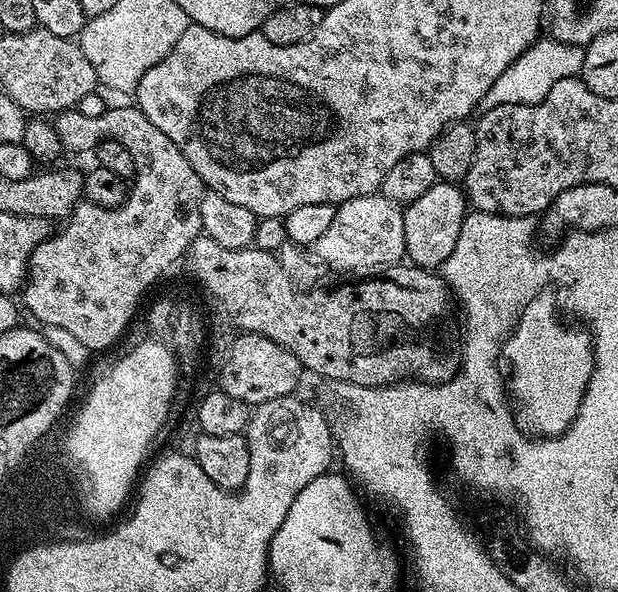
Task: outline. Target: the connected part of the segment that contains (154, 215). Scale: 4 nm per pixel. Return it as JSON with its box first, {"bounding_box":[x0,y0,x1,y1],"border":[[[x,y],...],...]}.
{"bounding_box":[20,106,204,352],"border":[[[110,106],[98,118],[88,118],[77,110],[67,110],[57,113],[53,125],[67,149],[71,148],[74,152],[82,152],[85,148],[94,150],[102,140],[115,140],[124,146],[124,150],[128,150],[128,154],[132,154],[134,163],[134,178],[125,202],[118,208],[101,209],[100,214],[94,214],[98,216],[71,215],[59,232],[57,229],[40,241],[30,255],[30,271],[20,292],[27,310],[40,323],[47,324],[50,328],[59,328],[60,331],[67,332],[76,343],[83,344],[94,352],[102,352],[125,334],[142,295],[181,256],[183,259],[190,243],[198,239],[202,232],[200,202],[204,185],[200,174],[192,170],[192,162],[184,158],[180,146],[176,146],[176,142],[172,142],[164,130],[156,130],[156,126],[148,122],[148,114],[144,114],[137,106]]]}

